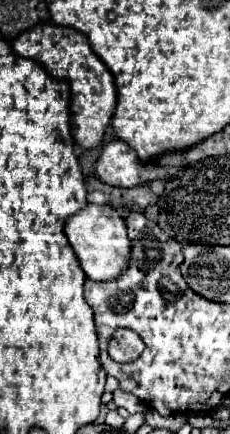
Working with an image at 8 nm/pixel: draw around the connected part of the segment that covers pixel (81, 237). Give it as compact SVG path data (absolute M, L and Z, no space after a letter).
M88 204L84 210L78 214L70 216L66 220L64 232L70 240L70 246L74 248L82 270L90 280L96 282L106 282L122 274L122 270L128 266L130 258L130 240L126 236L126 224L122 216L112 208L112 206L98 206L98 204Z

